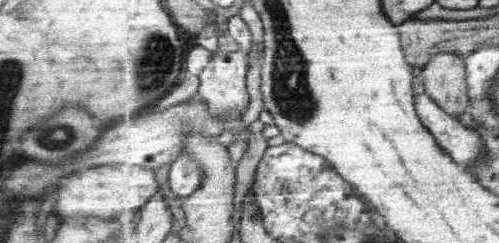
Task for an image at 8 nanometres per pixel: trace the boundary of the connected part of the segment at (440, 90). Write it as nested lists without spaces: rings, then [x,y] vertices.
[[[452,53],[437,54],[421,70],[422,89],[449,115],[459,117],[470,104],[466,60]]]

